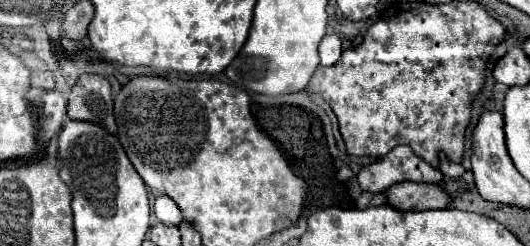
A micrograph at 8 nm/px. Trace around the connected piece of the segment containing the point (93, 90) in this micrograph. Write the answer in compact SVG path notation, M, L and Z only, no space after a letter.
M81 75L71 89L67 101L67 115L79 121L87 119L101 123L107 127L107 131L117 133L109 81L105 77L101 81L97 75Z

